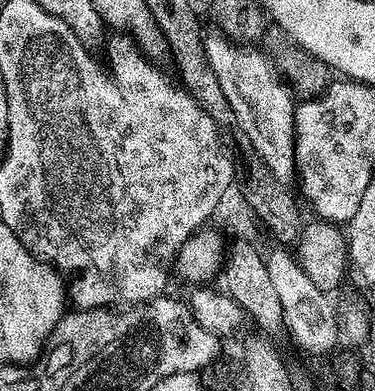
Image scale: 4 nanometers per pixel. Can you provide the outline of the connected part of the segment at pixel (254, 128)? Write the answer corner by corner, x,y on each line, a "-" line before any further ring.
207,33
203,36
205,57
209,61
209,69
213,69
221,90
225,92
225,101
229,101
229,109
233,109
233,117
237,125
249,137
249,145
253,145
256,159
265,161
273,173
273,177
287,181
295,175
295,105
293,92
286,86
275,67
269,62
262,50
255,45
244,45
226,39
222,33

